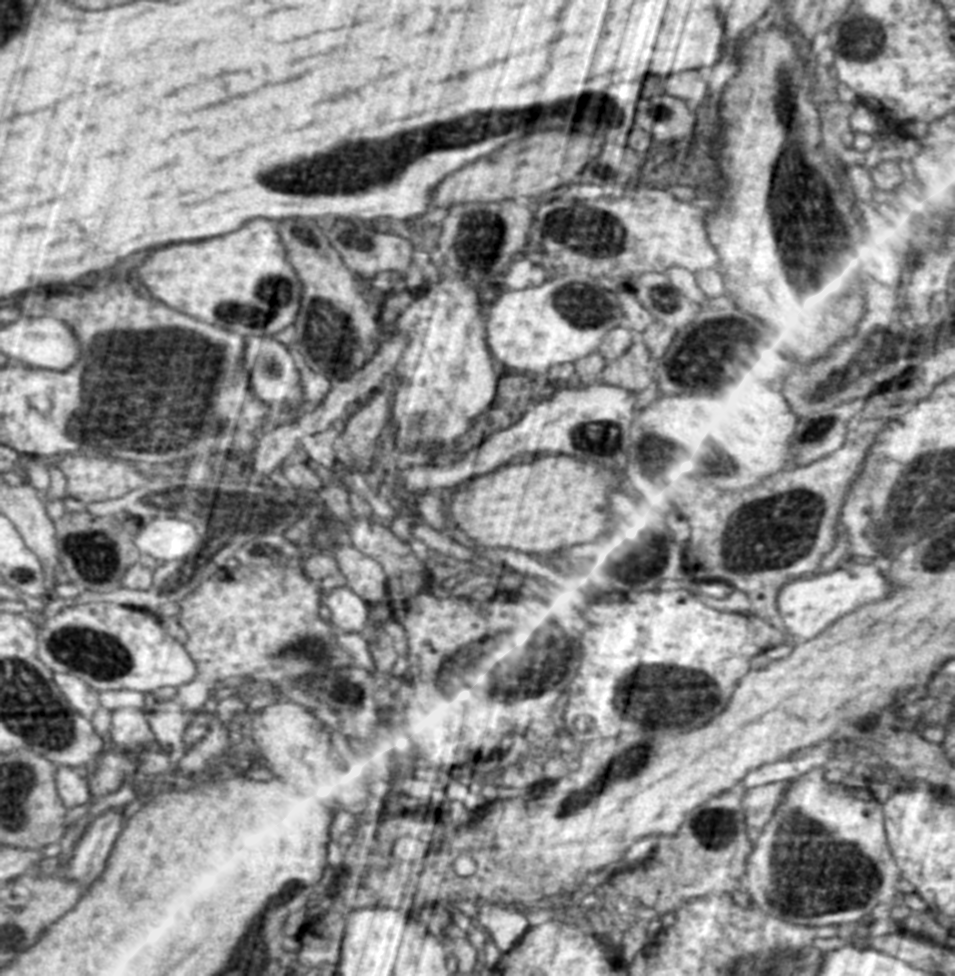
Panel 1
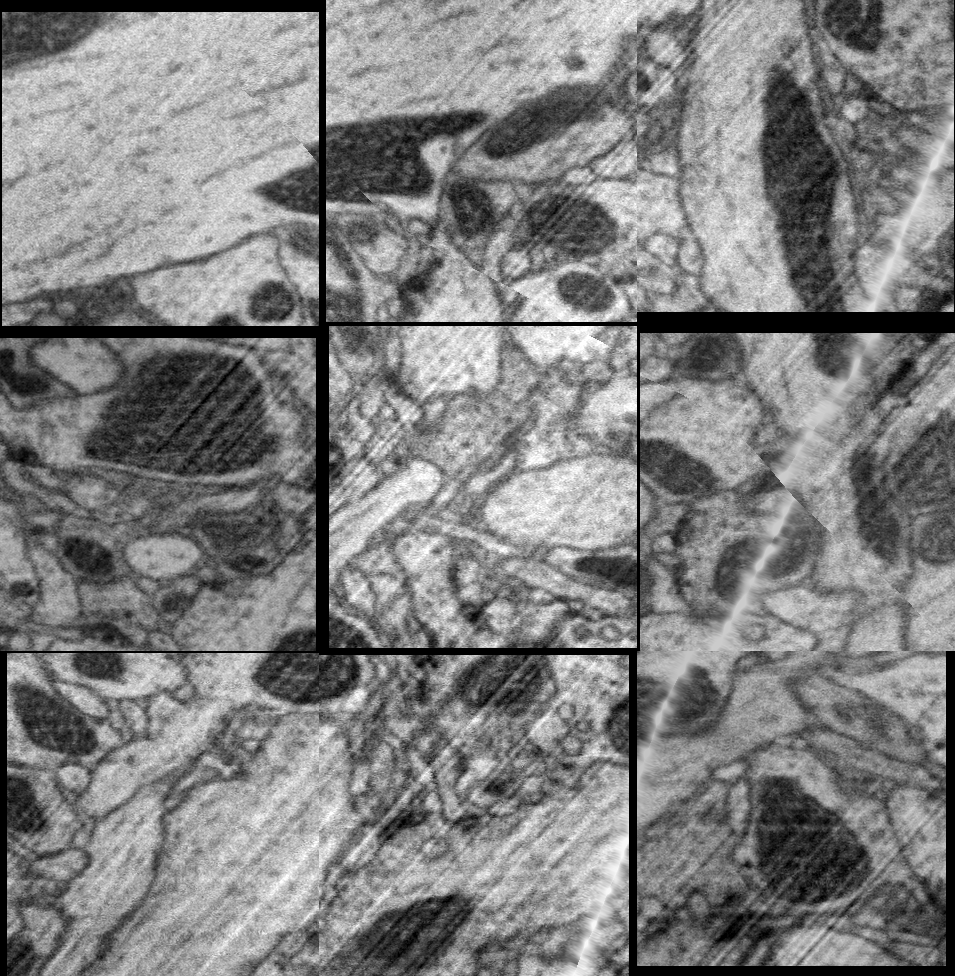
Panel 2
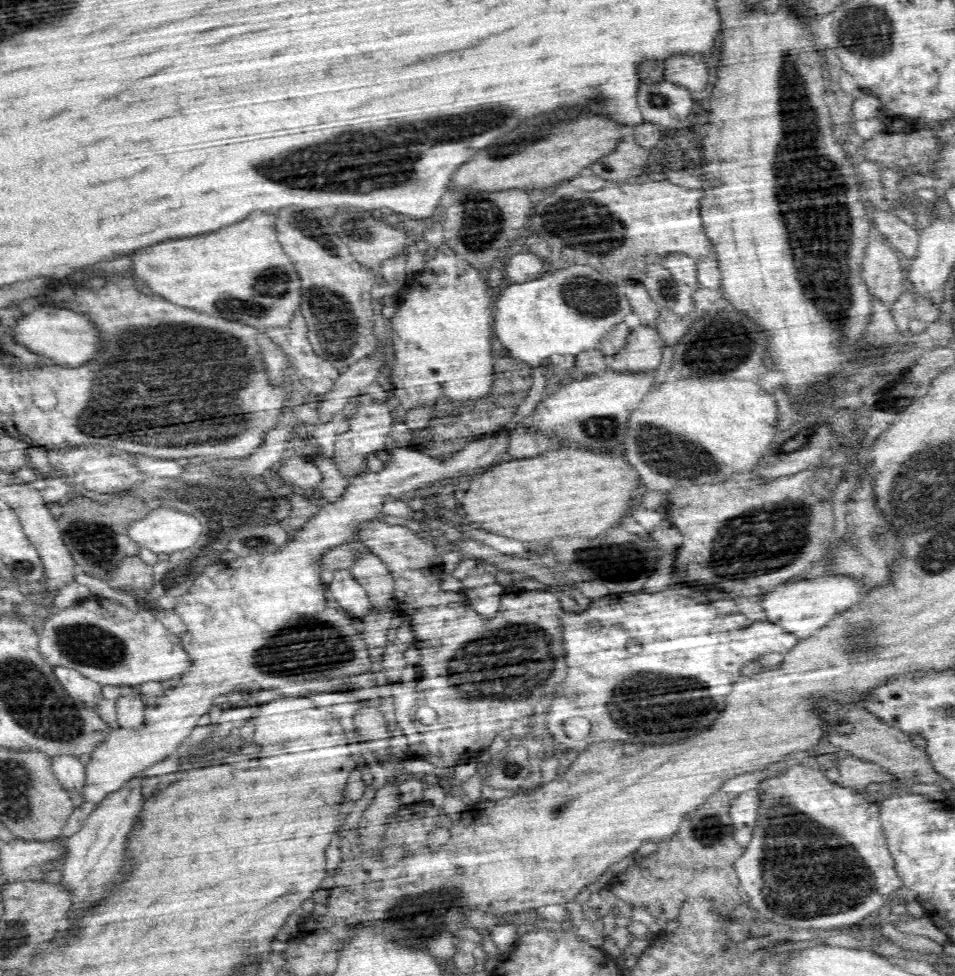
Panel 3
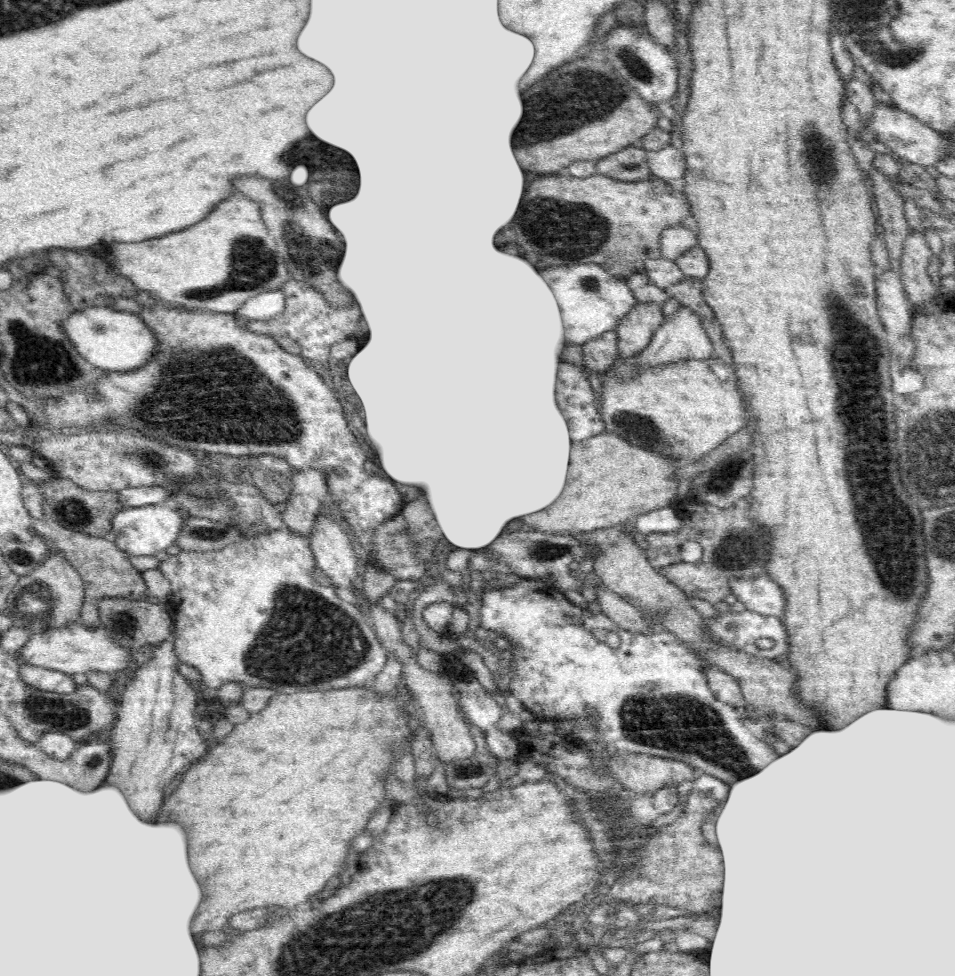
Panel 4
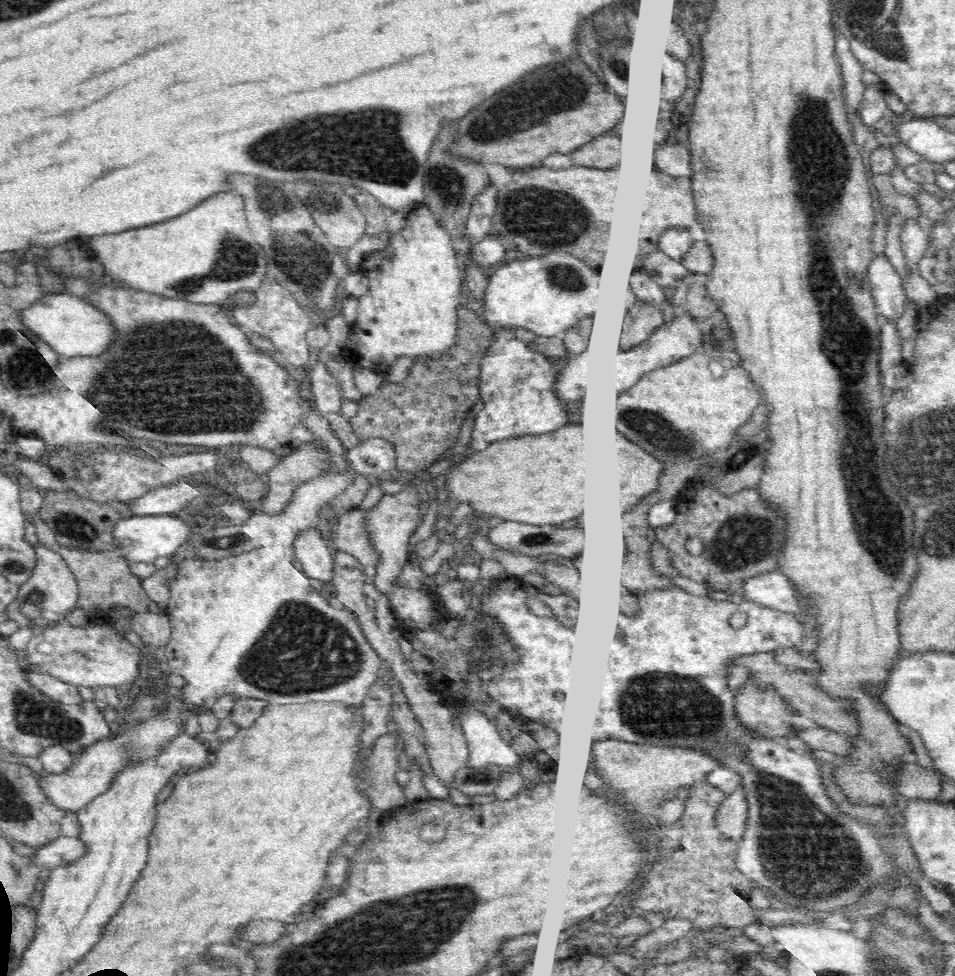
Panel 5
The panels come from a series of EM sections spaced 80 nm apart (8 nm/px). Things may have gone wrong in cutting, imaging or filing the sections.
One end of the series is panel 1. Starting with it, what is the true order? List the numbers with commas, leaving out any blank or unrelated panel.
1, 3, 2, 5, 4

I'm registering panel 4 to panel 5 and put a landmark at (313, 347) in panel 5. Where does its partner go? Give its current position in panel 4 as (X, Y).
(338, 358)

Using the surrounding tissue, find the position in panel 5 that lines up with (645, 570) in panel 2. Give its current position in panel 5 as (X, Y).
(643, 541)

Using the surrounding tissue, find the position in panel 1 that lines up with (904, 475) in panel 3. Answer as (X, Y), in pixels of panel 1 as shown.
(909, 470)

